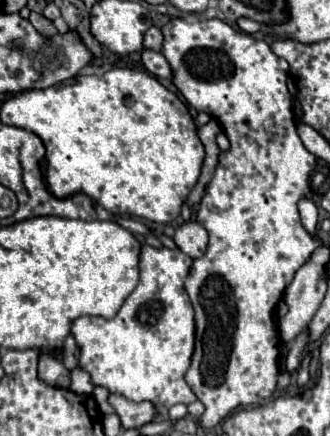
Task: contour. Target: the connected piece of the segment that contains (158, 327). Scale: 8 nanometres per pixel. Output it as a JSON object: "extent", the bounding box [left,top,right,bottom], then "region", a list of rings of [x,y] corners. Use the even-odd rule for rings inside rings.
{"extent":[72,245,196,407],"region":[[[142,245],[140,251],[140,283],[126,297],[122,309],[116,317],[78,317],[72,325],[72,335],[80,347],[80,367],[86,369],[94,385],[106,387],[110,393],[120,393],[130,401],[152,401],[154,405],[172,407],[176,403],[192,403],[196,395],[184,381],[186,369],[190,367],[190,357],[194,353],[194,309],[188,295],[184,293],[184,279],[190,271],[192,259],[178,249],[156,249]]]}

